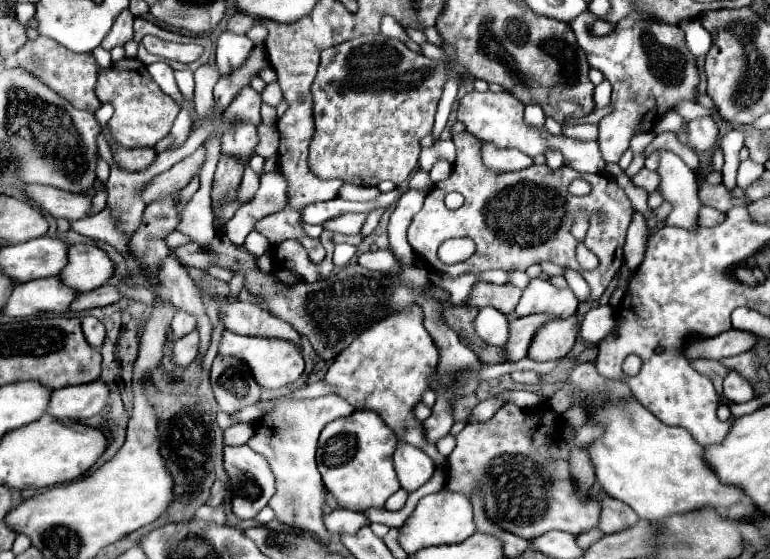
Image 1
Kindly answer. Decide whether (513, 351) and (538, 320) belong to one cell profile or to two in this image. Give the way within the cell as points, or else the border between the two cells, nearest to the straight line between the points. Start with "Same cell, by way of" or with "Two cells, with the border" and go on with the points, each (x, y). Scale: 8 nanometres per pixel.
Same cell, by way of (524, 334)

